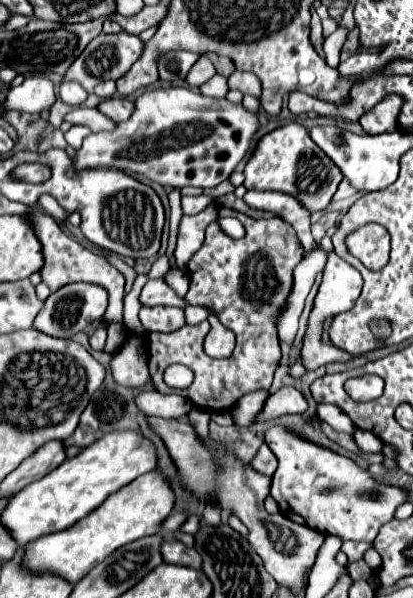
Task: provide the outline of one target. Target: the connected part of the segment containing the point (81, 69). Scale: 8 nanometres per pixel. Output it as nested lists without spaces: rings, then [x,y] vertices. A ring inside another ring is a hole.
[[[127,32],[119,34],[99,34],[89,42],[89,46],[83,50],[83,54],[75,60],[75,64],[67,70],[65,80],[75,80],[81,82],[87,92],[93,92],[93,88],[103,82],[103,80],[119,80],[143,54],[145,42],[141,42],[139,36],[131,36]]]

